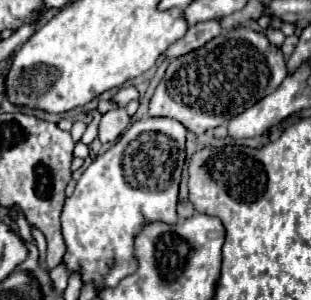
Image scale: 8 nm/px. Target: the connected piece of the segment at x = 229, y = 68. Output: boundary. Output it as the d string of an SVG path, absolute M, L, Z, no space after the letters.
M236 26L206 42L200 50L192 50L170 60L166 74L150 100L148 116L174 118L190 132L202 134L210 128L226 124L232 116L272 94L284 78L286 60L282 50L270 44L266 34L248 26Z

